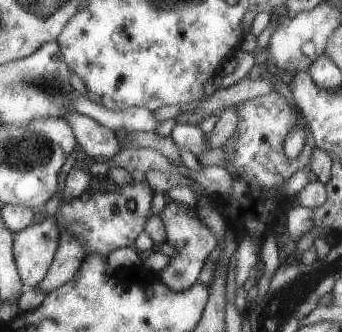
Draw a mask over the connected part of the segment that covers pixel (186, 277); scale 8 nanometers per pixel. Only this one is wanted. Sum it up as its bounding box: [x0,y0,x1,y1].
[159,200,215,292]

